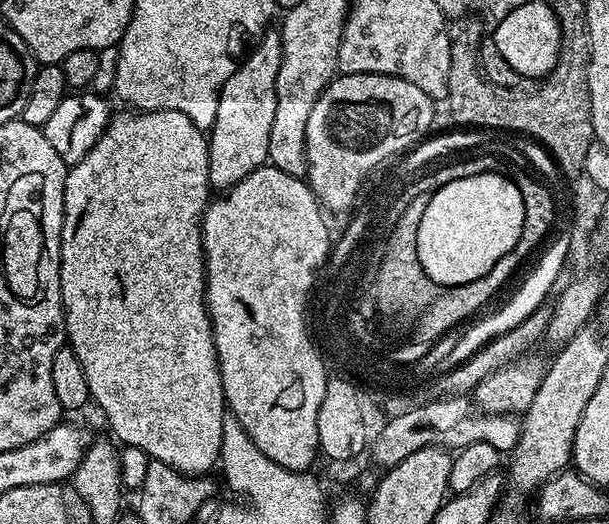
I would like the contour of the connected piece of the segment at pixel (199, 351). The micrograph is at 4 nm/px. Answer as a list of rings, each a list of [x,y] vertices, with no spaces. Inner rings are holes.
[[[160,109],[159,111],[125,111],[129,113],[121,113],[110,116],[109,125],[105,129],[105,134],[95,143],[95,147],[91,147],[91,151],[87,151],[87,155],[83,155],[83,159],[79,159],[79,163],[68,166],[65,175],[65,198],[63,199],[63,227],[61,228],[61,306],[65,312],[65,335],[67,338],[68,348],[75,351],[75,355],[79,355],[79,363],[83,363],[83,375],[87,375],[87,387],[92,404],[98,405],[105,412],[105,417],[109,420],[109,425],[113,428],[112,436],[116,438],[122,446],[130,445],[131,447],[139,447],[149,458],[155,461],[161,461],[165,465],[169,465],[175,471],[186,473],[189,477],[200,477],[208,474],[209,468],[218,464],[221,456],[221,436],[223,435],[223,423],[227,416],[227,406],[225,403],[225,392],[221,386],[221,368],[217,362],[217,352],[215,351],[215,343],[213,342],[213,325],[209,322],[209,307],[205,304],[205,248],[201,242],[201,219],[205,216],[205,207],[211,200],[211,186],[209,184],[209,138],[199,128],[191,123],[191,119],[187,119],[187,115],[183,115],[183,111],[167,111]]]

